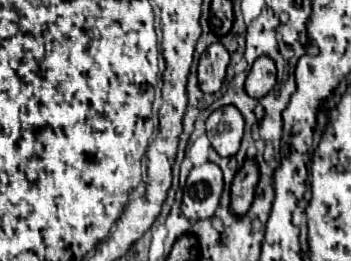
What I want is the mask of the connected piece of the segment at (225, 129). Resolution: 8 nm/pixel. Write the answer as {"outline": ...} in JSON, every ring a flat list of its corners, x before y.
{"outline":[[222,106,206,120,206,136,220,156,234,156,244,134,244,118,236,106]]}

